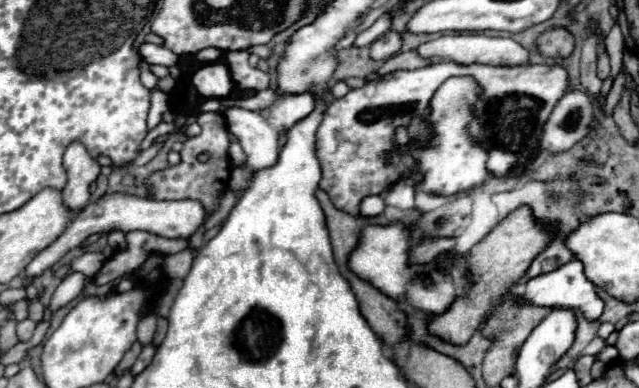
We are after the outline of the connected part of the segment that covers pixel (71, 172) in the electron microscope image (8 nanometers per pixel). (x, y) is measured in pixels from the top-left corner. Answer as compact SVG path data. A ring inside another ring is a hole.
M79 142L69 144L63 156L63 166L69 176L69 182L61 192L63 204L73 212L73 216L77 216L89 204L89 184L99 176L101 166Z

